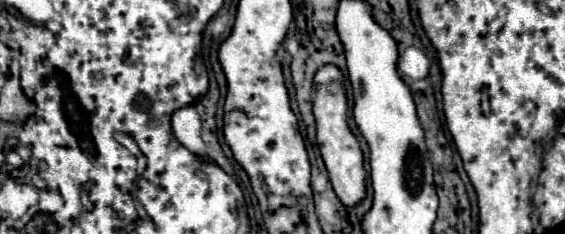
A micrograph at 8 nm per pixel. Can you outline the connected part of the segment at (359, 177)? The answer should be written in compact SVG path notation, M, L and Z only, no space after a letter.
M323 65L313 79L313 115L317 121L317 145L323 155L329 179L343 205L357 205L365 197L365 167L359 141L347 125L347 97L343 75L335 65Z

